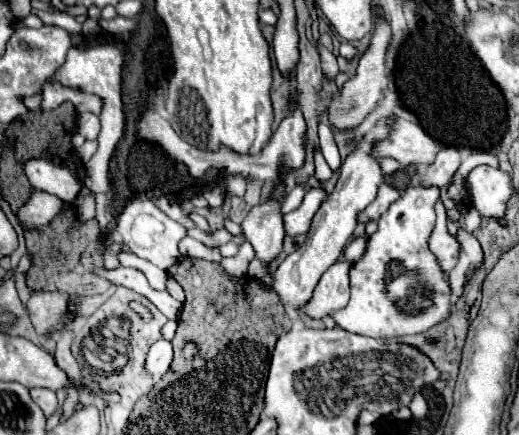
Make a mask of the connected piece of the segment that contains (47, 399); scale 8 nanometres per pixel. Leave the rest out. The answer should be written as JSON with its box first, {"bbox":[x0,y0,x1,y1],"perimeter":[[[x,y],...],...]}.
{"bbox":[30,388,60,416],"perimeter":[[[32,388],[30,394],[32,394],[32,398],[38,402],[38,406],[44,410],[46,416],[50,416],[52,412],[56,412],[58,406],[60,406],[54,390],[48,390],[48,388]]]}

